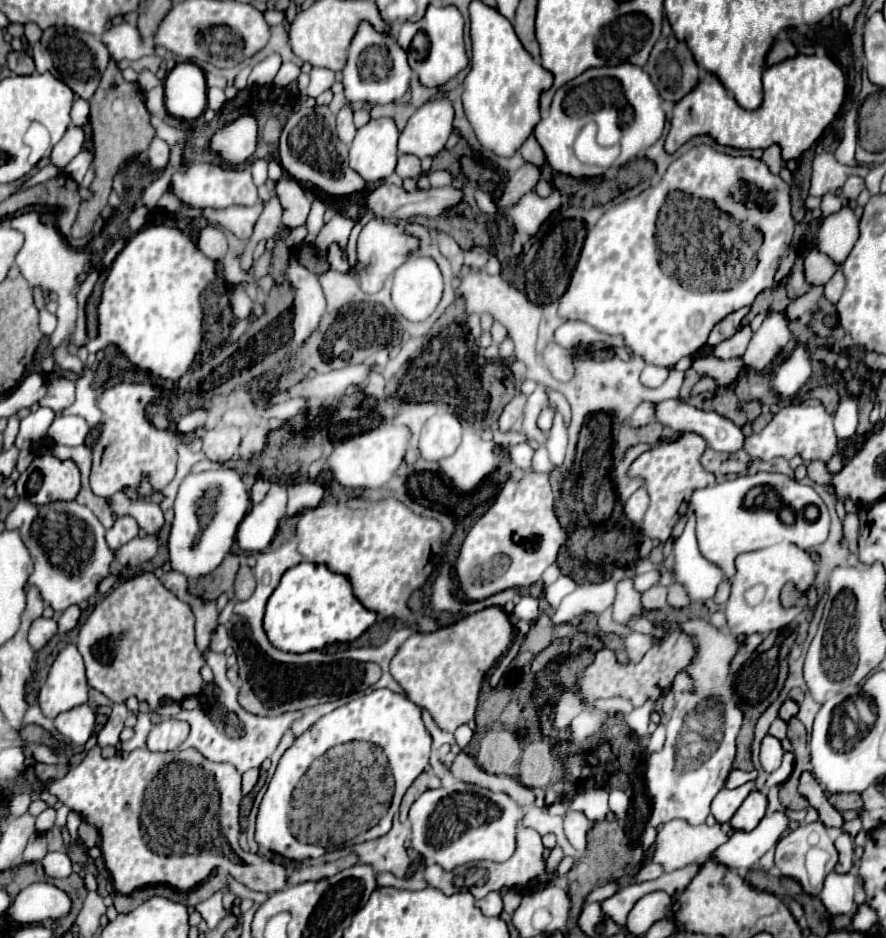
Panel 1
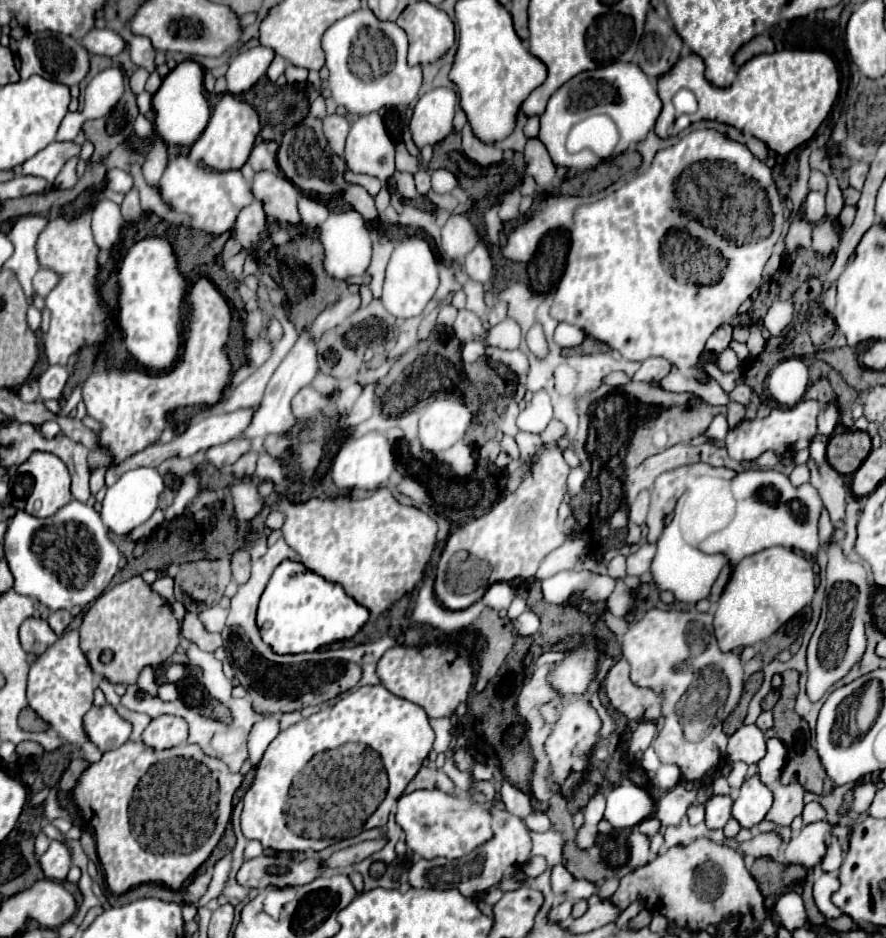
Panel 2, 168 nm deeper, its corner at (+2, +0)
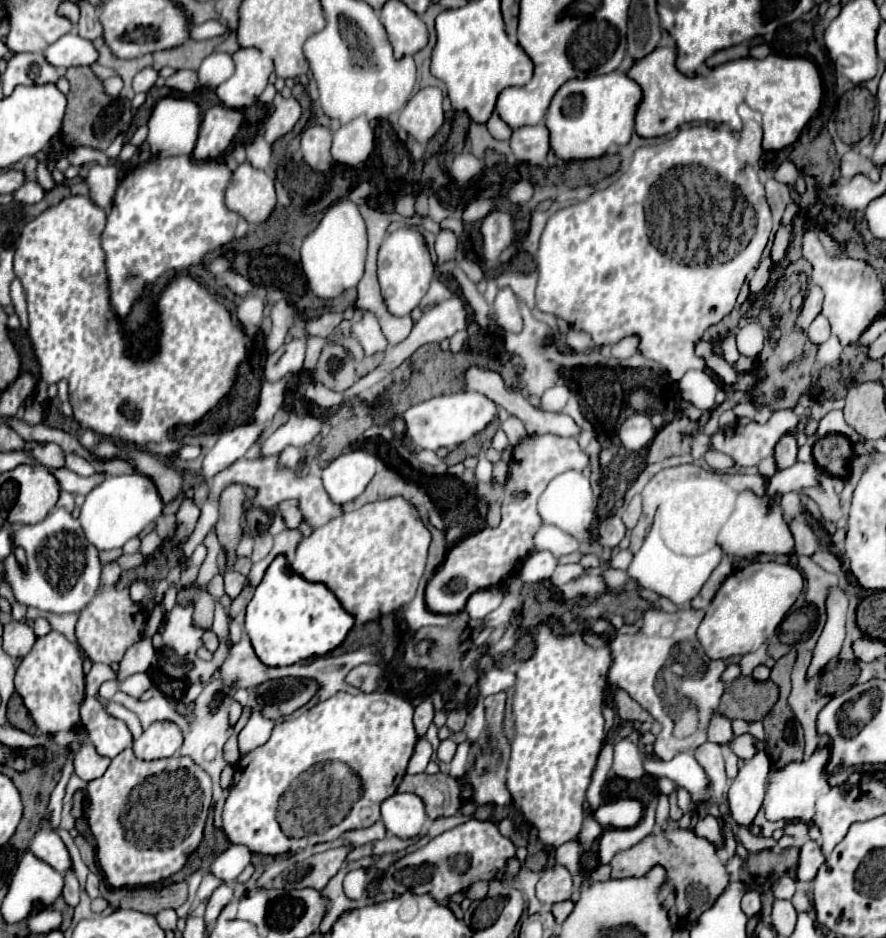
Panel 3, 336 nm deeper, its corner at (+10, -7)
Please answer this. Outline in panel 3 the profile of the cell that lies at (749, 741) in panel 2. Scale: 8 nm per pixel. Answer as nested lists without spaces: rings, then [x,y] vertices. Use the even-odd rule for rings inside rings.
[[[715,714],[709,726],[709,742],[715,742],[719,746],[727,746],[731,740],[735,738],[733,728],[731,728],[731,720],[723,718],[721,714]]]

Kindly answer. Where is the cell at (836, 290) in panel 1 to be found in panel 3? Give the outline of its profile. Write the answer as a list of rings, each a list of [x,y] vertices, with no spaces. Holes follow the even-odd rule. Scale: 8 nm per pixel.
[[[819,314],[819,316],[811,322],[807,334],[809,334],[809,340],[815,342],[815,344],[825,342],[825,340],[829,338],[829,322],[827,322],[827,318],[825,318],[823,314]]]

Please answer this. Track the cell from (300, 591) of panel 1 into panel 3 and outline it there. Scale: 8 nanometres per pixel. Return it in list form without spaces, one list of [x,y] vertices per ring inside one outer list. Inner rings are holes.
[[[277,556],[267,568],[245,616],[245,630],[251,638],[251,646],[267,666],[291,666],[313,656],[323,656],[345,640],[353,624],[355,618],[341,606],[333,592],[325,588],[325,584],[307,582],[297,576],[283,556]]]

